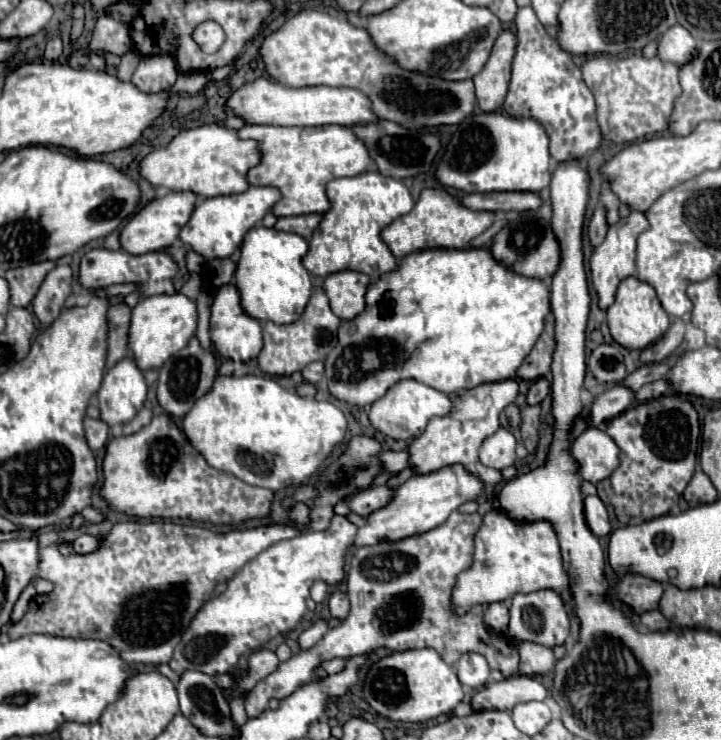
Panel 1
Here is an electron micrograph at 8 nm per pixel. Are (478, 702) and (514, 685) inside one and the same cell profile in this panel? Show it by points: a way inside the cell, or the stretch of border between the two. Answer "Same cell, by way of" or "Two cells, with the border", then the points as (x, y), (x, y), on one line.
Same cell, by way of (494, 694)

